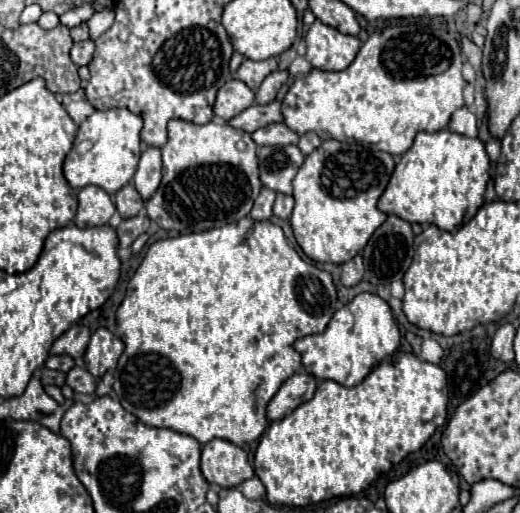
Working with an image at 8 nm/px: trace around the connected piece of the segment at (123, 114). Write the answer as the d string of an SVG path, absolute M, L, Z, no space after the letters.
M128 109L94 111L78 129L72 151L64 159L64 177L72 189L96 185L106 193L116 193L134 177L140 159L142 119Z

